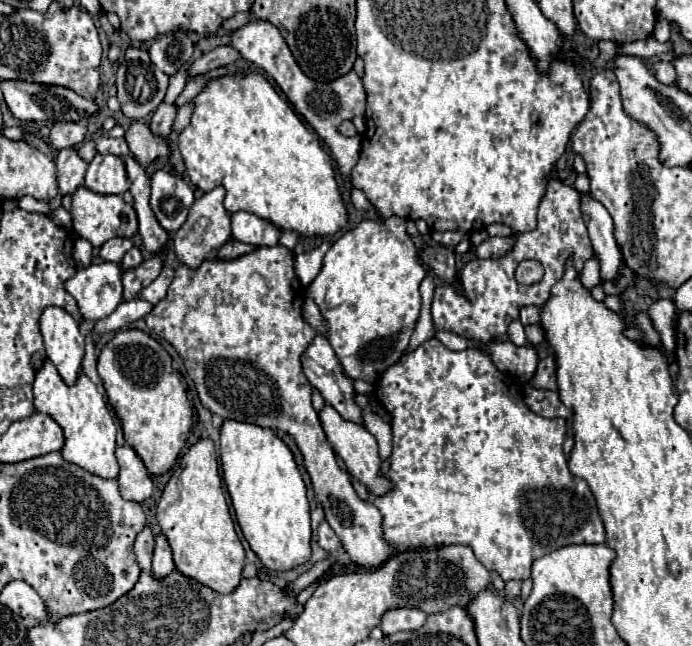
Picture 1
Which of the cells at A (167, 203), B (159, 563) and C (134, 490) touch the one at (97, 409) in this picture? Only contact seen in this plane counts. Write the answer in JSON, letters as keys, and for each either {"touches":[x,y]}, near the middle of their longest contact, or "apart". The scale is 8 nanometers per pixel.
{"A":"apart","B":"apart","C":{"touches":[117,462]}}

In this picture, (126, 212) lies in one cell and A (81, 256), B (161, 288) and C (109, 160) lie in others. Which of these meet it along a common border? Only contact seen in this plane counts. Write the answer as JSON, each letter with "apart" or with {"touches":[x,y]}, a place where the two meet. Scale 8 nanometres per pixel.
{"A":{"touches":[85,239]},"B":"apart","C":{"touches":[100,193]}}

